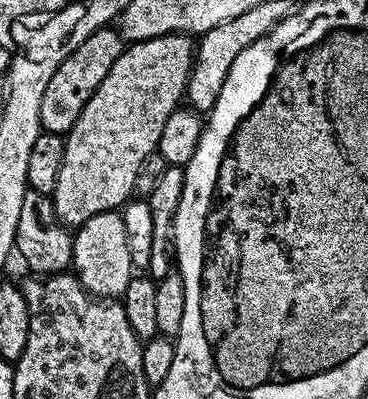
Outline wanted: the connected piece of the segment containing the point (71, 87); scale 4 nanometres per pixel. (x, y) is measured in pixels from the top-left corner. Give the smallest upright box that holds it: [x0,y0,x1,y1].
[40,26,125,134]

